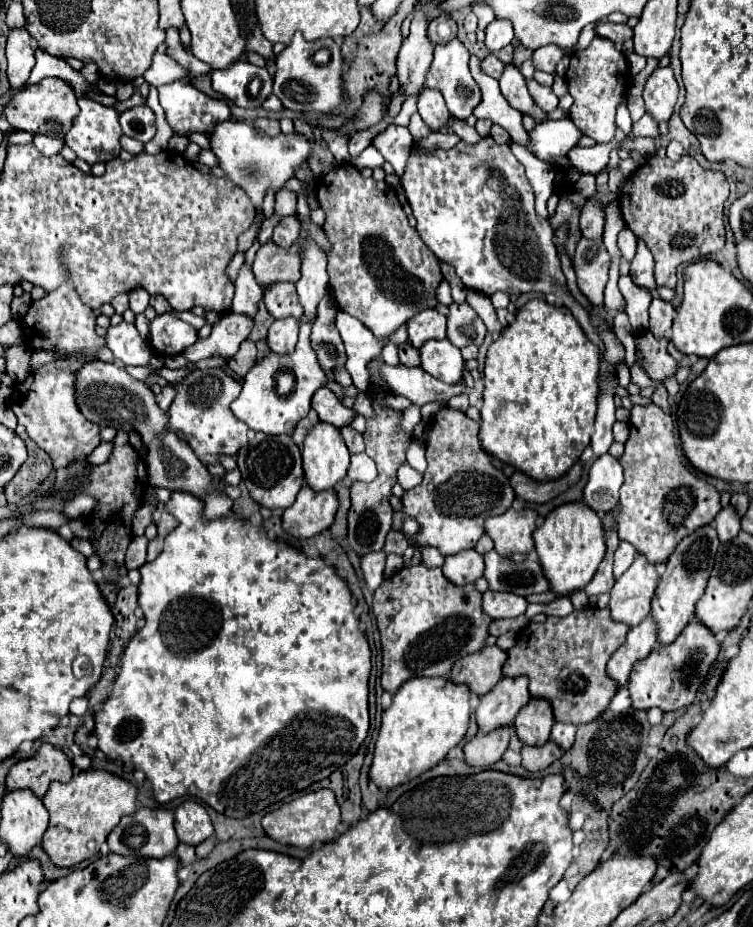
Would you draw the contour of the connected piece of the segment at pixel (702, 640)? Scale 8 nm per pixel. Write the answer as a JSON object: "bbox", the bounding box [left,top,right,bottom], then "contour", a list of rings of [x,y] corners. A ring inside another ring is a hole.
{"bbox":[629,616,721,712],"contour":[[[693,616],[689,626],[685,626],[685,630],[675,638],[675,642],[671,642],[669,646],[657,644],[647,658],[639,660],[633,666],[629,678],[629,692],[633,706],[643,710],[657,706],[663,712],[691,706],[697,696],[697,690],[707,678],[709,668],[717,662],[719,652],[721,652],[721,644],[715,638],[713,630],[709,630],[699,618]]]}

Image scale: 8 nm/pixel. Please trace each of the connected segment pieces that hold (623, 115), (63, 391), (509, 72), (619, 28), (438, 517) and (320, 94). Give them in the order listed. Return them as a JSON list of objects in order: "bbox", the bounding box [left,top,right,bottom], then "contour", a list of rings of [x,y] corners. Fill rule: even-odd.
[{"bbox":[617,102,633,132],"contour":[[[623,102],[619,108],[617,108],[617,126],[625,132],[631,130],[633,122],[631,122],[631,116],[629,116],[629,110],[627,110],[627,102]]]},{"bbox":[11,286,105,468],"contour":[[[59,286],[45,298],[31,302],[27,314],[19,322],[25,342],[31,350],[47,350],[57,358],[49,364],[33,370],[23,382],[15,386],[11,398],[11,410],[21,426],[25,426],[29,438],[43,448],[55,468],[65,468],[73,458],[89,456],[101,442],[101,428],[89,422],[77,408],[75,382],[77,370],[95,358],[95,352],[105,348],[105,338],[95,334],[95,314],[85,306],[71,286]]]},{"bbox":[499,66,547,122],"contour":[[[507,66],[505,72],[499,78],[499,86],[503,96],[507,98],[507,102],[517,108],[523,114],[529,114],[535,122],[543,122],[547,118],[547,112],[543,112],[541,108],[535,106],[533,98],[527,92],[527,84],[521,76],[521,72],[515,66]]]},{"bbox":[595,20,633,44],"contour":[[[601,20],[595,24],[595,34],[601,38],[607,38],[615,44],[623,44],[625,40],[633,38],[633,30],[627,24],[613,24],[607,20]]]},{"bbox":[393,408,515,556],"contour":[[[443,408],[435,414],[427,436],[429,466],[423,474],[423,482],[405,492],[401,498],[403,514],[393,516],[395,530],[401,530],[403,516],[419,522],[419,534],[417,540],[411,542],[413,546],[435,546],[445,556],[475,548],[477,540],[485,532],[485,520],[511,508],[515,490],[509,478],[491,464],[491,454],[483,450],[477,434],[479,422],[467,418],[467,414],[459,410]]]},{"bbox":[273,32,343,112],"contour":[[[297,32],[291,40],[291,44],[277,56],[277,72],[275,72],[275,84],[273,94],[283,102],[289,110],[301,110],[301,112],[331,112],[341,102],[341,74],[343,74],[343,56],[341,48],[331,40],[313,40],[307,42],[301,32]],[[321,48],[327,48],[331,52],[331,58],[327,64],[319,66],[313,62],[313,54]]]}]

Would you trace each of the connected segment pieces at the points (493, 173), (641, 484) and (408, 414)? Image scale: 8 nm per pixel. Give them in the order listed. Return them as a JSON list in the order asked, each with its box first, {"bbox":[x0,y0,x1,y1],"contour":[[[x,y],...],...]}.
[{"bbox":[401,136,601,350],"contour":[[[487,136],[473,146],[459,142],[451,150],[415,150],[409,154],[405,174],[401,176],[401,184],[405,188],[409,206],[417,220],[417,232],[421,240],[431,248],[431,252],[439,260],[455,266],[457,276],[467,288],[479,290],[487,296],[495,294],[495,290],[503,290],[507,294],[515,292],[555,294],[563,300],[563,304],[577,318],[585,334],[601,350],[601,340],[597,338],[593,326],[589,326],[587,310],[571,296],[567,288],[567,280],[561,270],[561,260],[553,242],[555,236],[553,228],[547,220],[541,220],[535,214],[533,188],[525,176],[523,164],[513,156],[509,146],[501,146],[491,136]]]},{"bbox":[615,406,721,564],"contour":[[[633,406],[631,418],[629,418],[629,440],[625,442],[625,454],[619,458],[623,470],[625,470],[625,482],[621,486],[621,512],[615,518],[617,532],[621,540],[627,540],[637,548],[637,552],[645,554],[649,562],[659,564],[665,562],[671,552],[677,548],[677,544],[689,536],[693,530],[713,522],[713,518],[721,510],[719,492],[715,486],[711,486],[703,476],[695,474],[685,462],[679,446],[679,438],[675,434],[673,418],[667,416],[659,406]]]},{"bbox":[401,406,421,432],"contour":[[[411,406],[411,408],[407,408],[407,410],[403,412],[401,430],[405,430],[405,432],[411,432],[411,430],[413,430],[413,426],[415,426],[417,422],[421,422],[421,410],[419,410],[417,406]]]}]

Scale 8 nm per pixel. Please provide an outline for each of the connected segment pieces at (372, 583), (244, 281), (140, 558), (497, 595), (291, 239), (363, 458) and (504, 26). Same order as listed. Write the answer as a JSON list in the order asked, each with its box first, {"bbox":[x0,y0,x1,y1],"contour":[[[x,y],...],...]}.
[{"bbox":[361,552,385,592],"contour":[[[369,552],[361,558],[361,568],[365,574],[365,584],[373,592],[383,582],[383,568],[385,568],[385,552]]]},{"bbox":[233,264,263,316],"contour":[[[243,264],[239,270],[239,276],[235,280],[235,298],[233,298],[233,312],[255,316],[257,314],[257,304],[263,298],[263,288],[257,284],[255,274],[251,266]]]},{"bbox":[125,536,147,570],"contour":[[[139,536],[139,540],[133,540],[127,548],[127,556],[125,556],[125,566],[127,570],[139,570],[145,560],[147,560],[147,538]]]},{"bbox":[483,592,529,620],"contour":[[[485,592],[483,594],[483,610],[493,620],[497,618],[515,618],[525,614],[529,602],[523,596],[509,594],[509,592]]]},{"bbox":[273,214,301,246],"contour":[[[295,214],[291,216],[285,216],[281,218],[281,222],[275,226],[275,232],[273,232],[273,242],[277,246],[291,246],[297,242],[297,238],[301,236],[301,222]]]},{"bbox":[347,454,377,482],"contour":[[[351,454],[351,466],[347,470],[347,476],[355,482],[355,480],[361,480],[361,482],[371,482],[375,476],[377,476],[377,466],[375,462],[365,454]]]},{"bbox":[485,20,513,52],"contour":[[[493,20],[487,28],[485,28],[485,44],[491,52],[501,50],[503,46],[511,44],[513,40],[513,26],[509,20]]]}]

